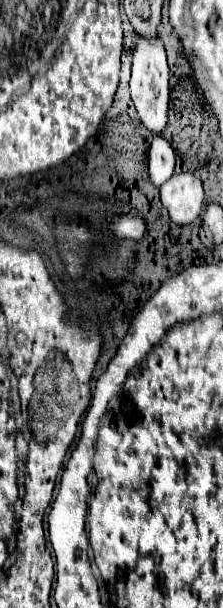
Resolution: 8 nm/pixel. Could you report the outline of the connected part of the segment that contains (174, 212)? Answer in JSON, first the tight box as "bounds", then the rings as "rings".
{"bounds":[161,173,203,225],"rings":[[[193,173],[173,175],[161,187],[161,203],[175,225],[191,225],[203,207],[203,187]]]}

